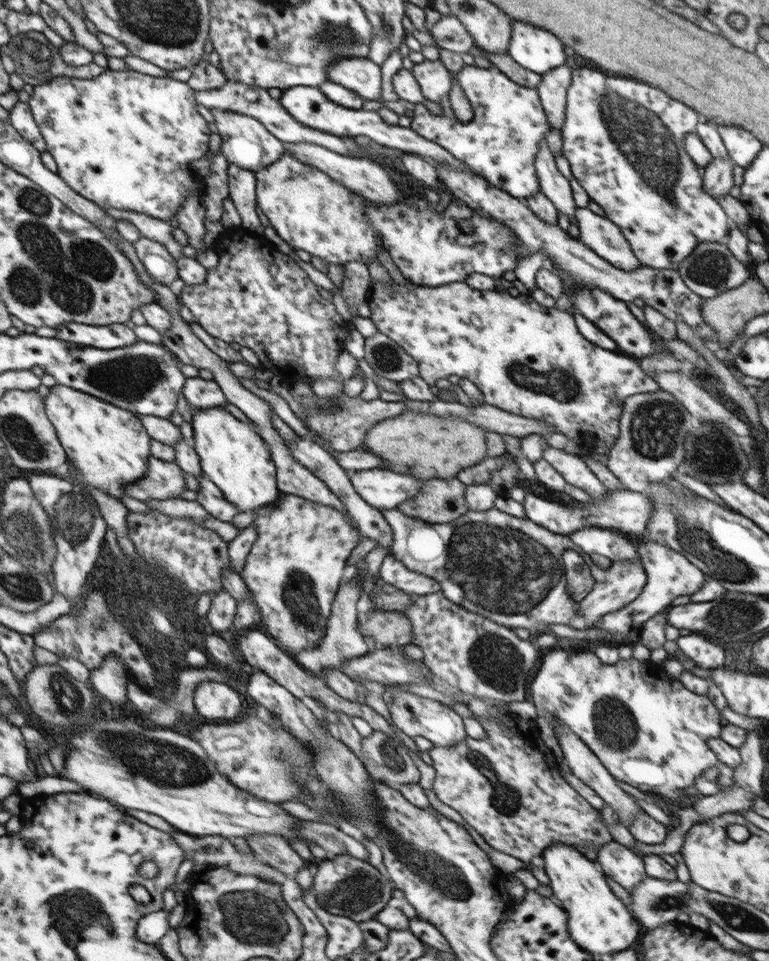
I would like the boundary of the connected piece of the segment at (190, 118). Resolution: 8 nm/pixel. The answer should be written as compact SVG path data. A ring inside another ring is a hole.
M110 69L105 70L102 75L91 80L69 78L66 76L52 78L46 84L40 84L33 88L30 100L27 103L29 104L34 120L41 130L46 144L46 151L54 158L57 164L57 174L61 176L61 179L72 190L80 193L84 198L95 202L98 206L102 206L102 208L108 207L134 211L169 222L177 216L177 212L185 204L188 194L192 194L192 192L196 192L200 188L200 184L196 182L196 178L194 178L194 174L190 170L190 162L202 160L204 154L208 152L210 130L208 130L208 122L198 114L196 101L194 100L194 90L188 86L187 82L179 82L172 78L146 76L146 74L139 74L129 69L123 72Z

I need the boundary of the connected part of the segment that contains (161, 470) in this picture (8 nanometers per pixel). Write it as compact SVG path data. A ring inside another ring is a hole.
M151 456L145 477L138 484L128 484L126 495L144 503L180 498L182 492L188 490L182 471L174 461L166 462Z

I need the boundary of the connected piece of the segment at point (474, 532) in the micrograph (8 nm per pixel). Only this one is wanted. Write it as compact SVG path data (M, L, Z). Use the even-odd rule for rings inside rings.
M399 508L382 510L382 516L392 528L391 554L414 572L429 576L441 584L444 596L508 629L524 628L532 637L548 632L548 625L561 624L576 630L592 629L604 615L620 610L638 598L647 581L644 568L638 562L612 562L606 570L593 564L590 556L574 545L568 536L552 533L536 525L528 518L515 518L496 508L488 511L469 511L447 524L428 524L420 519L408 517ZM572 550L588 564L595 583L592 590L580 602L572 600L567 593L567 579L563 564L563 553Z

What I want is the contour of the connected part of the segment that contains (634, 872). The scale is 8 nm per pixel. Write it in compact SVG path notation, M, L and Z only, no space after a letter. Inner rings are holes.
M614 840L599 848L596 863L605 875L612 877L621 887L629 890L629 892L631 892L631 888L634 888L647 876L643 858L637 855L632 849Z

